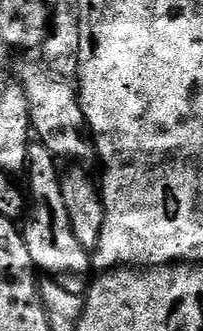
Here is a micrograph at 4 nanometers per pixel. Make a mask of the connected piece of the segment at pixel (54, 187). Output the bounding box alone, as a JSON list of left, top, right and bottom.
[21,142,93,296]

